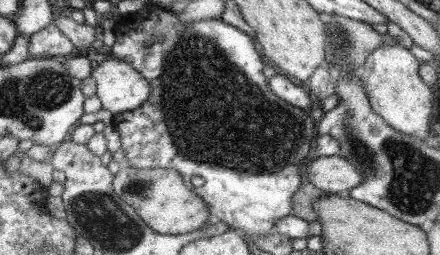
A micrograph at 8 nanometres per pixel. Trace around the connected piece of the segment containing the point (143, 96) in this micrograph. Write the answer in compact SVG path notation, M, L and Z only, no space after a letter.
M112 57L101 62L96 69L92 70L90 76L96 80L97 90L95 94L100 98L102 108L110 111L114 116L138 110L150 97L151 84L148 83L146 76L122 59Z

